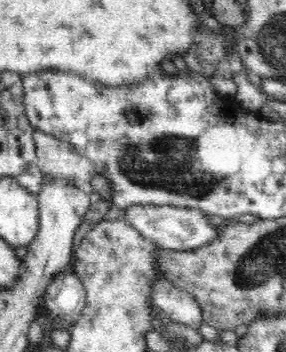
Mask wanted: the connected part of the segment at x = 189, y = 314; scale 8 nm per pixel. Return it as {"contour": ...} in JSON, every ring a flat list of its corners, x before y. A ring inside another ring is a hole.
{"contour":[[161,278,150,292,150,301,169,319,189,325,195,329,203,322,201,307,196,298,186,290,174,286,167,279]]}

